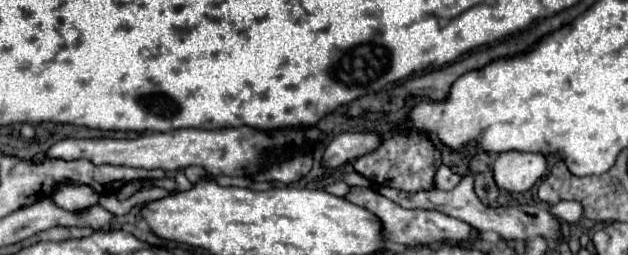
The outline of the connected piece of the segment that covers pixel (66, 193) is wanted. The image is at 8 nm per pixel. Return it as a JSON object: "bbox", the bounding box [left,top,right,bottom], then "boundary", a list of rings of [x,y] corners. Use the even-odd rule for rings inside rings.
{"bbox":[52,183,98,211],"boundary":[[[62,183],[62,185],[56,187],[52,199],[60,207],[70,209],[70,211],[76,211],[76,209],[84,209],[84,207],[94,205],[98,201],[98,195],[88,185]]]}

